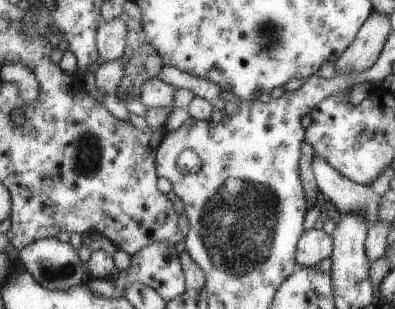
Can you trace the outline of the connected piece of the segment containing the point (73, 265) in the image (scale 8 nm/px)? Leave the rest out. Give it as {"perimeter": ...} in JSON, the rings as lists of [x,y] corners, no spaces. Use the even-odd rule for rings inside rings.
{"perimeter":[[[41,238],[41,240],[31,242],[29,246],[18,250],[18,254],[25,268],[44,288],[67,290],[67,288],[77,286],[79,282],[88,278],[86,267],[81,265],[81,261],[76,256],[75,248],[56,238]]]}

